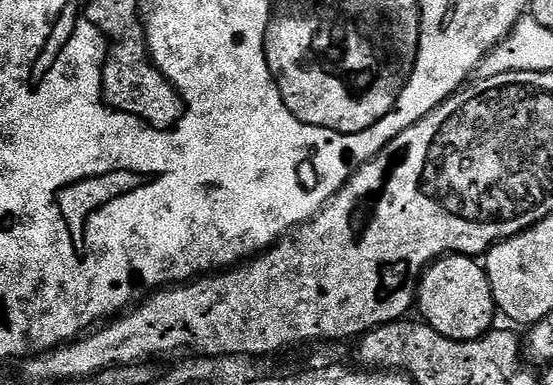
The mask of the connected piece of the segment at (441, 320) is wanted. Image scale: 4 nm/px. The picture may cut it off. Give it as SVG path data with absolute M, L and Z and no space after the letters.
M447 255L431 264L423 272L416 294L416 305L422 308L421 320L431 325L440 335L457 341L475 341L491 332L496 314L492 287L485 268L475 258Z

